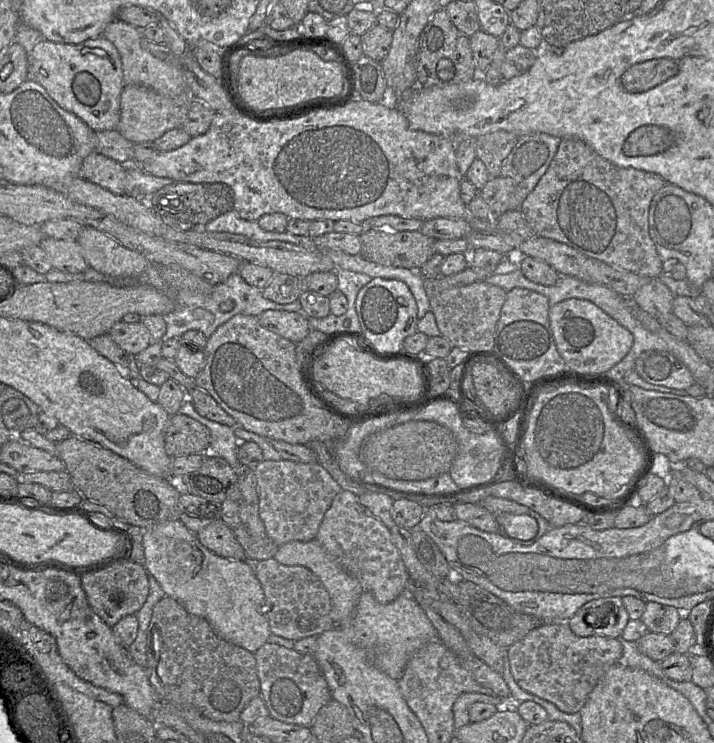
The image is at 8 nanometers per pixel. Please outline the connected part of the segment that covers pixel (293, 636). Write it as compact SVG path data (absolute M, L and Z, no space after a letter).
M272 557L259 561L254 573L264 591L265 605L262 608L267 607L266 616L271 634L296 641L309 636L318 637L321 633L333 627L330 595L321 580L308 568L300 565L283 565Z

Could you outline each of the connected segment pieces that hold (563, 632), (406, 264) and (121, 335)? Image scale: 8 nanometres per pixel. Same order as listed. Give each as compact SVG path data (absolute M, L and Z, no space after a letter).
M567 622L542 623L524 638L507 648L511 673L525 691L556 705L565 713L577 713L606 671L621 662L623 646L618 638L607 636L580 637L573 633Z
M366 228L359 238L360 255L382 266L418 270L434 254L435 240L420 231Z
M141 321L137 323L116 322L108 334L121 349L132 356L136 356L152 343L149 330Z

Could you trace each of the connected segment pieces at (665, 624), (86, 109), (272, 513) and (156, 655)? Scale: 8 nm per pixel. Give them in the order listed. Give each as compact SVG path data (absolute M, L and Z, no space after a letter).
M646 602L645 611L640 620L650 632L670 635L680 620L688 617L689 611L657 602Z
M105 37L90 38L79 44L42 38L29 55L29 71L61 108L75 114L93 131L116 130L124 88L123 71L118 50Z
M263 460L253 470L259 497L259 517L263 521L267 535L278 545L292 541L308 542L316 538L318 529L334 497L342 490L318 462L297 463L290 460Z
M169 596L153 608L147 637L147 672L159 699L193 707L214 721L240 720L244 708L260 695L254 654L220 639L205 619L188 613Z

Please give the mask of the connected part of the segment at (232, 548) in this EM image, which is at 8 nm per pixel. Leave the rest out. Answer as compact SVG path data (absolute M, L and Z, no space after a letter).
M221 519L199 530L196 537L203 546L220 557L243 561L246 558L243 547Z

